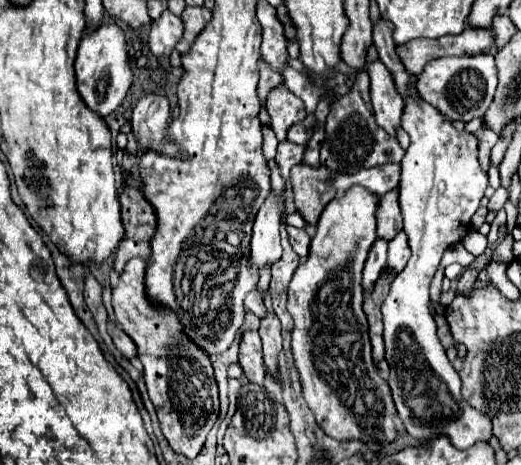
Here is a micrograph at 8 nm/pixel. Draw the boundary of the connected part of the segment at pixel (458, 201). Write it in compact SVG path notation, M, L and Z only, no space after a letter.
M405 101L405 117L403 117L403 121L401 121L401 127L403 127L405 133L409 135L411 145L409 145L409 149L405 151L405 157L403 157L403 161L401 161L399 205L401 205L403 223L405 223L405 233L407 233L407 237L409 237L409 247L411 247L413 255L411 255L409 263L405 265L405 269L403 269L401 273L397 273L397 277L393 279L391 291L389 291L389 295L387 295L387 299L385 299L383 307L381 307L381 309L383 309L383 323L385 323L385 333L383 333L385 349L387 349L387 351L385 351L385 357L387 357L389 367L391 367L389 387L391 387L391 391L393 391L395 407L397 407L397 411L399 411L399 415L401 415L401 421L403 421L403 425L405 425L405 429L407 429L409 435L413 435L413 437L419 439L419 441L429 441L429 439L439 437L439 435L449 435L451 441L453 441L453 445L455 445L457 449L469 449L469 447L471 447L473 443L477 443L477 441L489 441L489 437L491 437L491 419L489 419L485 413L479 413L479 411L475 411L473 407L469 407L469 405L463 401L463 397L461 397L461 379L459 379L457 371L451 369L451 363L449 363L449 359L447 359L447 355L445 355L445 349L443 349L443 345L439 343L437 333L435 333L435 319L433 319L433 313L431 313L431 309L429 309L429 283L431 283L431 279L433 279L433 275L435 275L435 271L437 271L437 267L439 267L439 261L441 261L445 249L451 247L453 243L459 243L459 241L469 233L469 229L471 229L471 217L473 217L473 213L479 209L479 201L483 199L483 193L485 193L485 187L487 187L487 175L481 171L479 161L477 161L477 139L475 139L475 135L471 135L471 133L467 133L467 131L455 131L453 125L451 125L451 121L449 121L447 117L439 117L439 113L437 113L429 103L425 103L425 101L421 101L421 103L417 103L417 101Z

